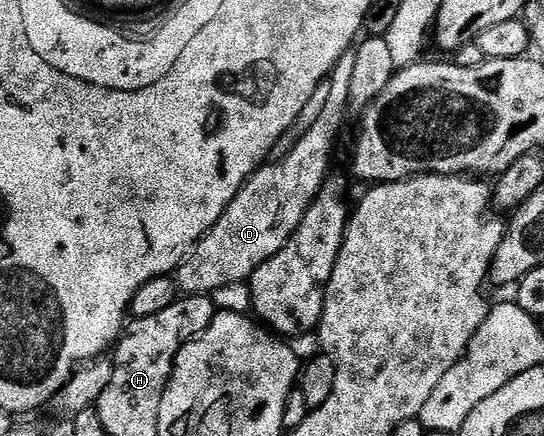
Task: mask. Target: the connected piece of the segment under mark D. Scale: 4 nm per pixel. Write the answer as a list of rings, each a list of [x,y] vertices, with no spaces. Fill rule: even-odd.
[[[355,46],[346,50],[329,76],[331,93],[318,122],[301,138],[283,159],[265,163],[238,190],[234,202],[226,206],[222,218],[210,226],[207,234],[185,256],[174,273],[175,284],[181,293],[198,296],[217,292],[222,286],[251,281],[252,275],[296,232],[306,210],[329,179],[328,167],[332,164],[332,150],[350,113],[350,81],[358,59]]]

